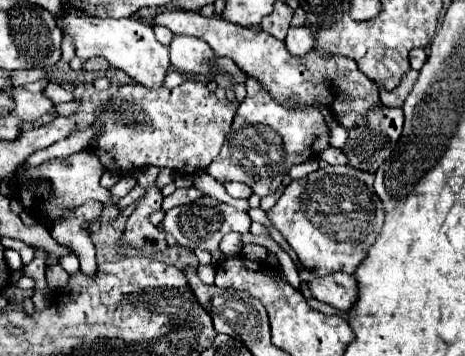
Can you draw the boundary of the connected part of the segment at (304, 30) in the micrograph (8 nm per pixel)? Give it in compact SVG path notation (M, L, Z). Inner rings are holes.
M303 25L303 27L291 27L285 43L287 43L289 53L293 53L293 55L305 55L309 49L313 49L315 35L313 35L313 31L307 25Z

